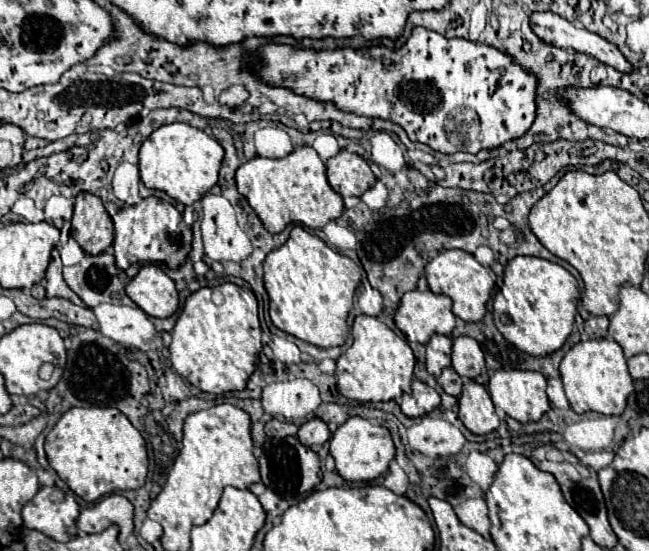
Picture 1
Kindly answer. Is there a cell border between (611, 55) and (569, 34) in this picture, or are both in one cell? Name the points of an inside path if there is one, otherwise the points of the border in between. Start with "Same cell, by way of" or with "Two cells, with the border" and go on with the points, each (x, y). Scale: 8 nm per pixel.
Same cell, by way of (606, 55)

